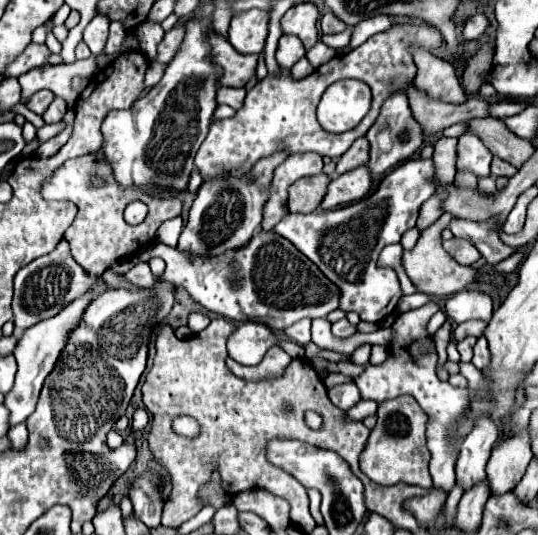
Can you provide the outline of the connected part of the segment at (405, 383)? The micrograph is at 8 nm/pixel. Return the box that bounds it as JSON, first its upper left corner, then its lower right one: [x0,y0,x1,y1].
[355,303,471,493]

